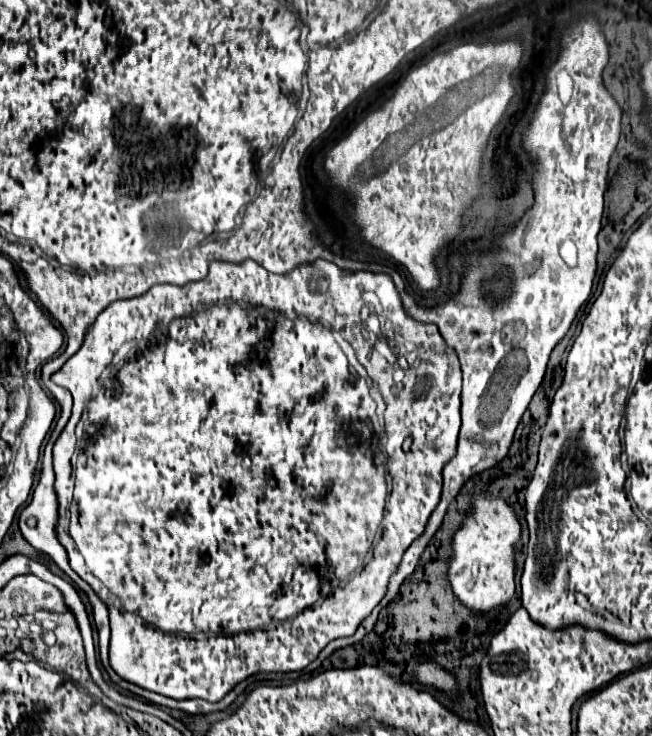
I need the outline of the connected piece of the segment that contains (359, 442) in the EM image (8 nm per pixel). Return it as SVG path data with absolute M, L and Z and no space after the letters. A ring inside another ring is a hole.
M216 261L216 263L212 263L210 265L210 273L206 275L206 279L202 279L202 281L194 281L194 283L188 283L188 285L182 285L182 287L178 287L178 285L154 285L150 291L146 291L144 295L140 295L140 297L132 297L132 299L124 299L124 301L114 301L114 303L110 303L110 307L106 307L106 311L102 311L100 315L98 315L98 319L90 325L90 331L86 333L86 339L84 339L84 343L82 343L82 347L62 365L62 369L60 371L56 371L54 375L52 375L52 381L56 383L56 385L60 385L60 387L66 387L70 393L72 393L72 397L74 397L74 409L72 409L71 417L64 427L64 431L62 431L62 435L60 435L57 441L54 443L54 473L55 473L55 483L54 489L58 491L58 503L60 503L60 509L58 509L58 513L60 513L60 519L58 519L58 541L64 545L64 549L68 551L68 559L70 559L70 567L100 595L100 599L108 605L108 609L110 609L110 629L112 629L112 637L110 637L110 665L112 665L112 669L122 677L122 679L126 679L126 681L130 681L130 683L134 683L134 685L138 685L138 687L144 687L144 689L148 689L148 691L154 691L154 693L158 693L158 695L164 695L164 697L172 697L172 699L204 699L204 701L210 701L210 703L218 703L224 695L228 695L238 683L242 683L244 679L248 679L250 675L254 675L254 673L274 673L274 671L302 671L304 667L308 667L316 657L318 657L318 653L332 641L332 639L338 639L338 637L350 637L350 635L354 635L354 631L358 629L358 625L360 625L360 621L364 619L364 617L368 617L370 613L372 613L372 609L380 603L380 599L384 597L384 593L386 593L386 585L388 585L388 579L390 579L390 575L396 571L396 567L398 567L398 563L400 563L400 559L402 559L402 553L410 547L410 543L418 537L418 535L422 535L424 533L424 527L426 527L426 521L428 521L428 517L430 517L430 513L434 511L434 507L438 505L438 501L440 501L440 491L442 491L442 467L448 463L448 459L452 459L454 457L454 453L456 453L456 439L458 439L458 429L460 429L460 385L462 385L462 373L460 373L460 363L458 363L458 357L456 357L456 353L450 349L450 347L446 347L446 343L444 343L444 339L440 337L440 333L438 333L438 327L436 325L426 325L426 323L418 323L418 321L412 321L406 313L404 313L404 309L402 309L402 303L400 303L400 297L398 297L398 291L396 291L396 287L394 287L394 283L392 283L392 279L388 277L388 275L376 275L376 273L368 273L368 271L358 271L358 273L350 273L350 271L342 271L342 269L338 269L336 265L332 265L332 263L326 263L326 261L316 261L316 263L312 263L312 265L302 265L302 267L296 267L292 273L288 273L288 275L272 275L272 273L268 273L264 267L260 267L258 263L254 263L254 261L244 261L244 263L240 263L240 265L236 265L236 263L226 263L226 261ZM282 313L292 313L292 315L302 315L302 317L296 317L296 319L286 319ZM358 317L360 317L360 323L362 323L362 337L363 333L366 332L366 345L370 345L370 347L394 347L394 353L397 356L397 363L406 372L406 377L400 381L400 383L394 383L394 379L390 377L390 371L388 371L388 377L370 377L376 385L378 385L378 391L380 391L380 395L384 397L384 401L386 401L386 411L384 411L384 421L386 421L386 437L388 437L388 441L386 441L386 451L384 451L384 447L382 447L382 443L380 443L380 457L378 457L378 433L376 433L376 429L374 429L374 411L376 411L376 403L372 401L370 396L369 387L366 385L366 381L357 377L356 381L354 379L350 379L350 372L354 372L354 369L351 364L360 364L366 365L366 367L372 367L372 365L378 365L378 363L372 363L372 351L360 351L360 325L358 325ZM390 320L390 345L389 340L381 333L381 323L382 321ZM415 352L417 354L417 358L419 359L418 367L409 368L409 362L405 357L405 353ZM80 421L82 421L82 441L80 441L80 453L78 453L78 459L76 459L76 467L74 467L74 471L72 471L72 465L70 465L70 459L72 459L72 453L74 453L74 449L76 449L76 443L78 443L78 437L76 437L76 427L80 425ZM386 453L388 453L388 475L392 477L392 491L390 491L390 495L388 495L388 501L386 501L386 493L388 493L388 489L386 489ZM70 513L72 513L72 519L76 519L78 521L78 533L74 535L74 541L76 541L76 547L74 547L74 541L70 539L70 533L68 533L68 525L70 525ZM380 519L382 519L382 523L384 523L384 531L382 531L382 537L380 537L380 541L378 541L378 545L374 547L374 553L372 553L372 559L368 561L368 565L365 565L368 555L373 547L374 535L376 535L376 531L378 531L378 525L380 525ZM350 573L356 573L352 579L348 579L348 575Z

